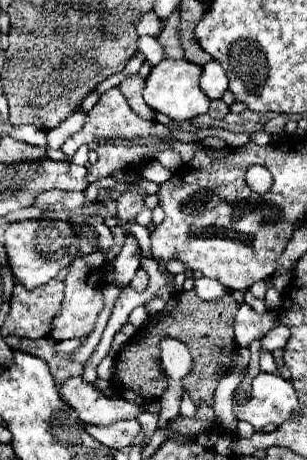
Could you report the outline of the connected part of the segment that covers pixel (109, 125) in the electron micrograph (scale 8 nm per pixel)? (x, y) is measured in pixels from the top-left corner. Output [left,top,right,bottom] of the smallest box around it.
[62,88,196,164]

